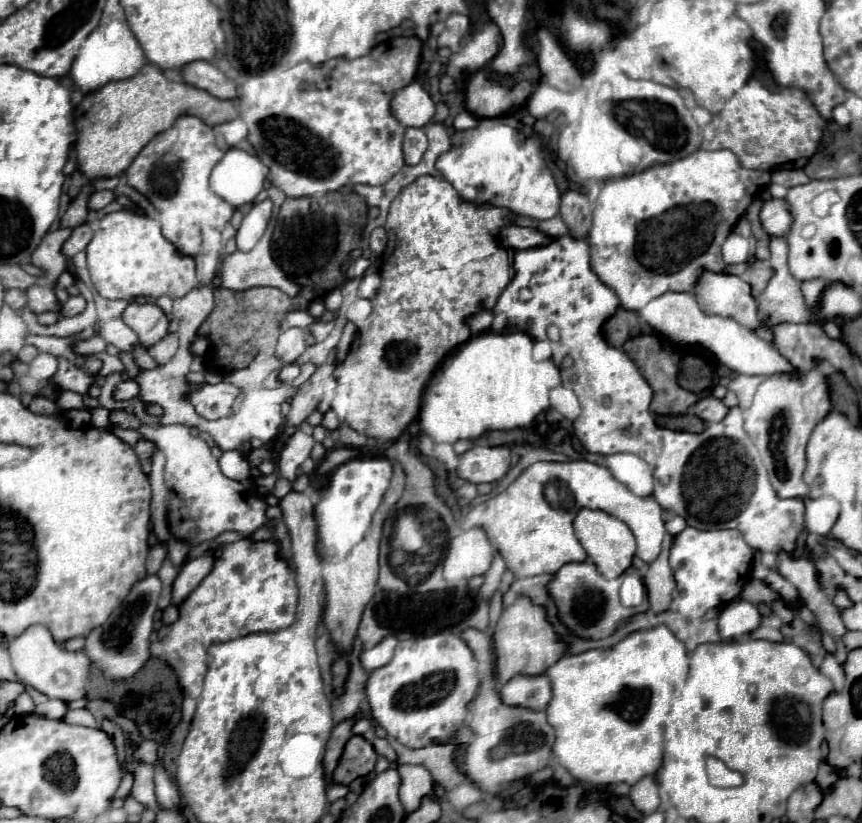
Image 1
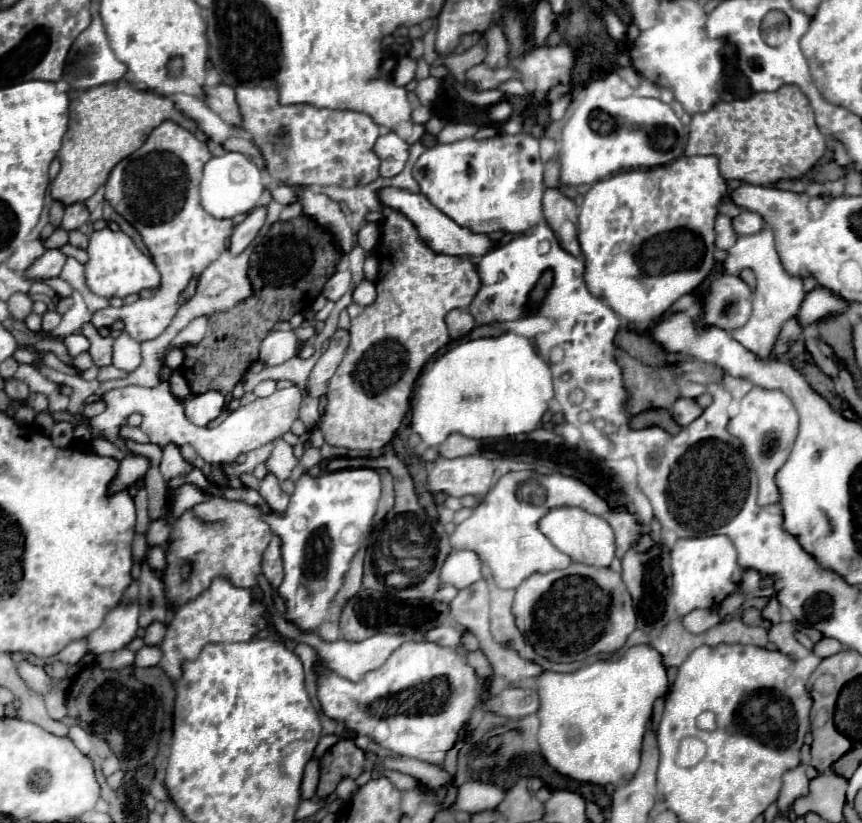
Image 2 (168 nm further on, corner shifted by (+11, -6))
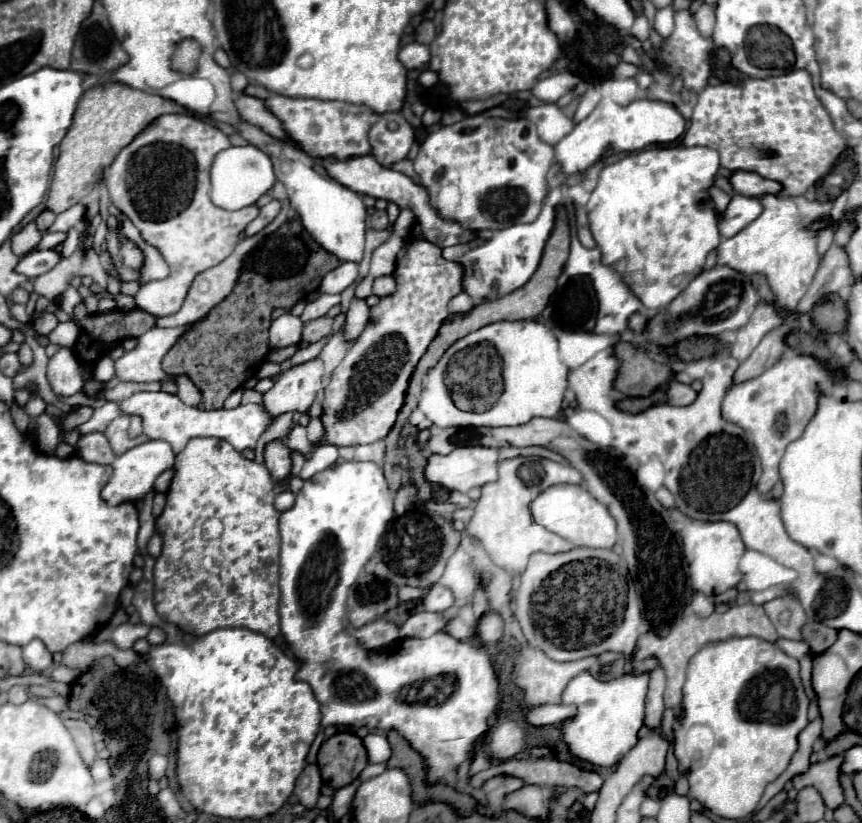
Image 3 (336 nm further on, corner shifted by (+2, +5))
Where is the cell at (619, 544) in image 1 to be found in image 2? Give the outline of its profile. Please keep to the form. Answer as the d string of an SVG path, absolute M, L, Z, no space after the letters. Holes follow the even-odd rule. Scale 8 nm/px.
M560 507L556 511L550 511L540 521L540 531L548 535L548 539L566 555L570 555L576 563L586 563L592 567L610 567L612 559L616 557L616 545L614 545L614 533L610 525L584 509L578 507Z

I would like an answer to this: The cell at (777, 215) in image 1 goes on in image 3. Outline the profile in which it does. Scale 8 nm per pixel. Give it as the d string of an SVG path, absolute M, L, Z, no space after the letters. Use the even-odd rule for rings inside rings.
M733 194L729 206L717 218L721 238L735 236L737 232L741 232L741 228L745 228L747 224L751 224L759 214L761 214L761 202L759 202L759 198L749 198L749 196Z

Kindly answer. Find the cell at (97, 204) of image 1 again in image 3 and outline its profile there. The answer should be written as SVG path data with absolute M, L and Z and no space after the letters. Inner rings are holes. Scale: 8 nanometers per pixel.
M77 204L77 206L71 206L69 210L57 214L53 226L49 228L49 232L67 232L69 228L73 228L75 224L79 224L83 220L83 214L85 214L85 206L83 204Z

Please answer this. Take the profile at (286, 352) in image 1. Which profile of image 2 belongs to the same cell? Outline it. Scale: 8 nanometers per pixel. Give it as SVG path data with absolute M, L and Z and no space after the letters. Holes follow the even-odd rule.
M270 331L260 347L260 361L264 365L280 365L298 353L298 339L294 331Z

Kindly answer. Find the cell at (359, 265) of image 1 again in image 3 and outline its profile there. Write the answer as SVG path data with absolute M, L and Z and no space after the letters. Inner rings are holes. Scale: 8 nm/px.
M343 262L321 280L319 292L341 294L347 286L351 286L355 282L355 278L357 278L357 264L355 262Z

